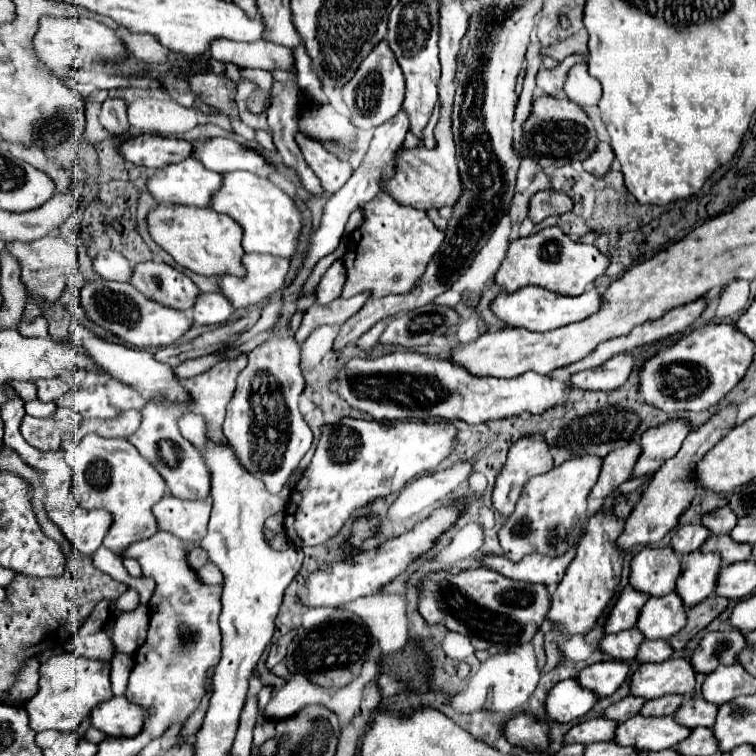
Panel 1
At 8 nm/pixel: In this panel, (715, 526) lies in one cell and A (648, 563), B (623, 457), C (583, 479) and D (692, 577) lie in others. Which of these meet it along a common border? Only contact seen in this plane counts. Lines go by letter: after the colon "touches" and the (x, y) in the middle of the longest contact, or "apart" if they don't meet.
A: apart
B: apart
C: apart
D: apart

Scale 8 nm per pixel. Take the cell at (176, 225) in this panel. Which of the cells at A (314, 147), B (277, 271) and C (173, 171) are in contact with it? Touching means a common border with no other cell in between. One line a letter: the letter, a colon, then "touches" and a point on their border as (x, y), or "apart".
A: apart
B: touches (234, 274)
C: touches (184, 205)

